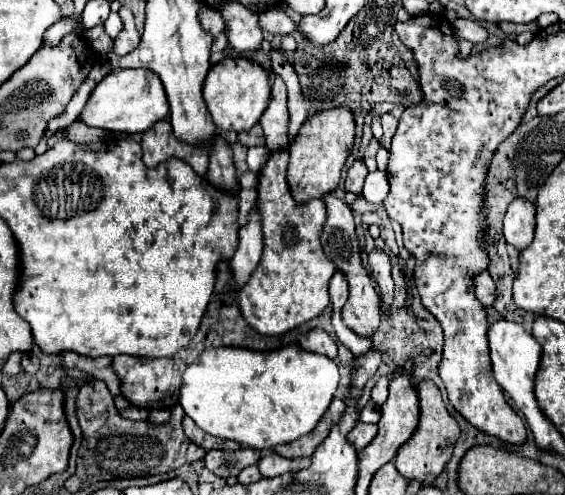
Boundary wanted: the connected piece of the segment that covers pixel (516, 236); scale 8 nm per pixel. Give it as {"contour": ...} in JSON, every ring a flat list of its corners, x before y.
{"contour":[[514,199,504,215,504,239,508,245,524,251,534,239,536,207,526,199]]}

